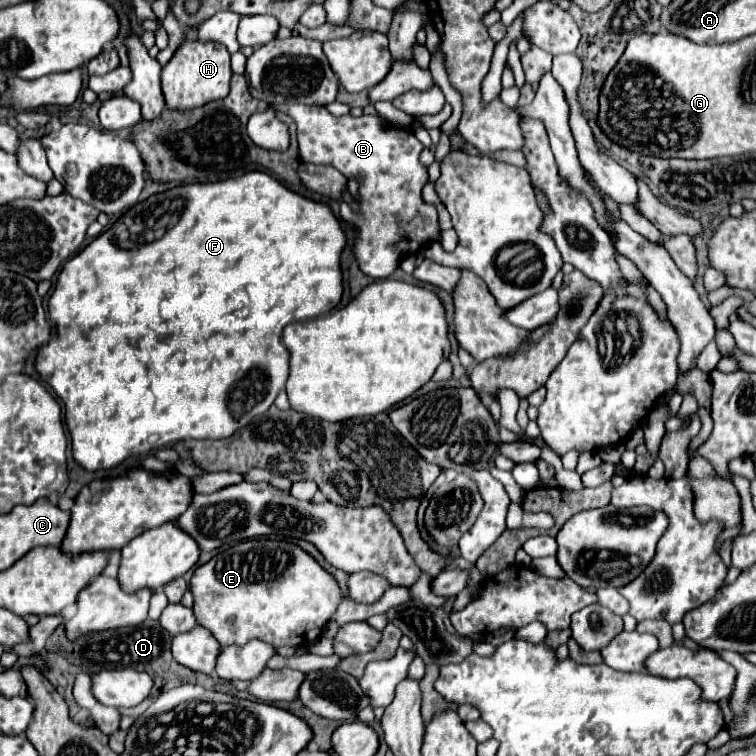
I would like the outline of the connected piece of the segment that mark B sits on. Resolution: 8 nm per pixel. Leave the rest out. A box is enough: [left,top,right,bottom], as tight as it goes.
[273,106,439,278]

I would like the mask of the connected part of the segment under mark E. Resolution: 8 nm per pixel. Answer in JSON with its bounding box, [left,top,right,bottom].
[191,538,343,646]

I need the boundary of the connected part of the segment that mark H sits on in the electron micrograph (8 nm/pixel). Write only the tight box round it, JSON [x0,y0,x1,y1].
[161,34,231,110]

